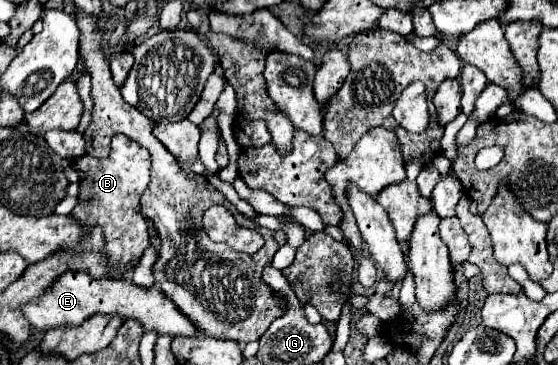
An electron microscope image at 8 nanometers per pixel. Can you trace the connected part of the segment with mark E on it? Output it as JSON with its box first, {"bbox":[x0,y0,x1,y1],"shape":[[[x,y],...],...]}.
{"bbox":[25,270,203,338],"shape":[[[69,270],[65,272],[41,298],[29,302],[25,308],[25,318],[39,330],[49,328],[65,328],[65,326],[79,326],[85,318],[91,318],[93,314],[121,314],[125,320],[137,320],[141,322],[143,330],[157,332],[157,334],[169,334],[173,338],[177,336],[203,336],[201,330],[177,306],[173,306],[173,300],[169,300],[161,290],[151,286],[145,290],[143,286],[137,286],[135,282],[127,280],[113,280],[113,278],[89,278],[85,272]]]}

